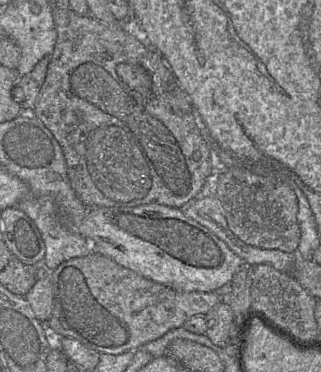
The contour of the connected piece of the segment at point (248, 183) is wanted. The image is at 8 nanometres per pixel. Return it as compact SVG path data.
M233 166L218 178L216 198L221 202L229 229L244 243L284 252L295 252L301 231L294 191L277 177L265 177L243 166Z

